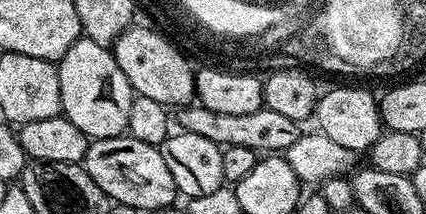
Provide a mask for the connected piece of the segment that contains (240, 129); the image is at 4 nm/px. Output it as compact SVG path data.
M199 103L182 105L176 110L177 121L184 132L191 135L203 135L203 139L211 139L211 143L222 147L251 147L258 154L280 154L287 150L299 136L298 122L292 121L278 111L263 107L259 111L251 111L251 115L221 115L219 111L211 111Z

